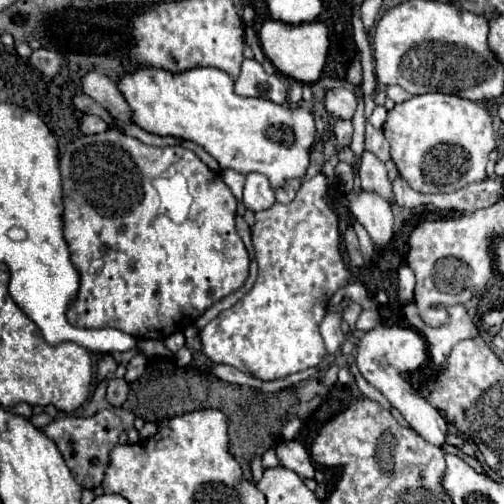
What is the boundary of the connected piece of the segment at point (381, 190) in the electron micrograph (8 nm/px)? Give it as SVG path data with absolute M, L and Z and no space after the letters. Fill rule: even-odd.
M365 151L363 157L361 157L361 189L379 193L385 201L395 203L393 185L387 177L385 165L369 151Z

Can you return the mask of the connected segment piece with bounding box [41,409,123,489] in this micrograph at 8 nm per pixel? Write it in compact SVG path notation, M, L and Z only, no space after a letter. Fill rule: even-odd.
M101 409L91 417L59 415L49 425L45 425L41 431L51 441L55 441L57 449L61 451L61 455L63 455L71 475L77 479L77 483L83 489L95 489L103 481L107 461L109 461L109 453L119 443L119 435L123 433L123 425L121 425L121 419L113 411Z

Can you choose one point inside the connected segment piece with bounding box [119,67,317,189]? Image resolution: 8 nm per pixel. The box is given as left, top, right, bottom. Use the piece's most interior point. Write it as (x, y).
(250, 135)

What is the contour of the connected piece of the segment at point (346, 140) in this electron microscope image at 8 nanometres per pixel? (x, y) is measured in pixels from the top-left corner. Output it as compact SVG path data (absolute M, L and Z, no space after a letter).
M337 119L337 121L335 121L335 137L337 137L337 141L339 141L343 147L349 147L349 145L351 145L351 135L353 135L353 125L351 125L351 121Z

